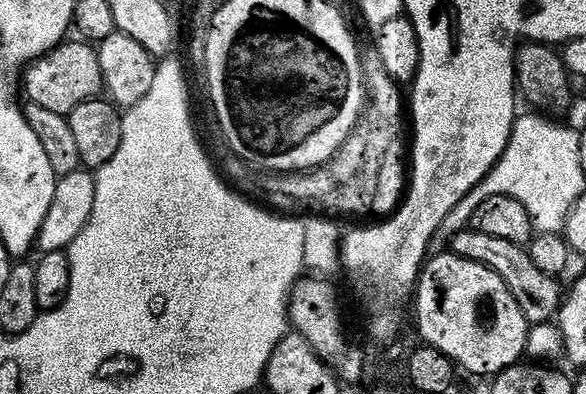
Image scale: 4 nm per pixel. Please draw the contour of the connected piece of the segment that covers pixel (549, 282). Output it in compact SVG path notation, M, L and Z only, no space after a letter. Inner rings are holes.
M461 228L450 239L451 253L462 256L466 260L474 260L478 264L486 264L510 288L510 296L518 300L518 308L530 323L549 322L555 319L562 301L562 286L553 275L542 272L534 260L530 260L525 247L514 244L510 240L502 240L499 236L486 236L486 232L478 232L471 228Z

